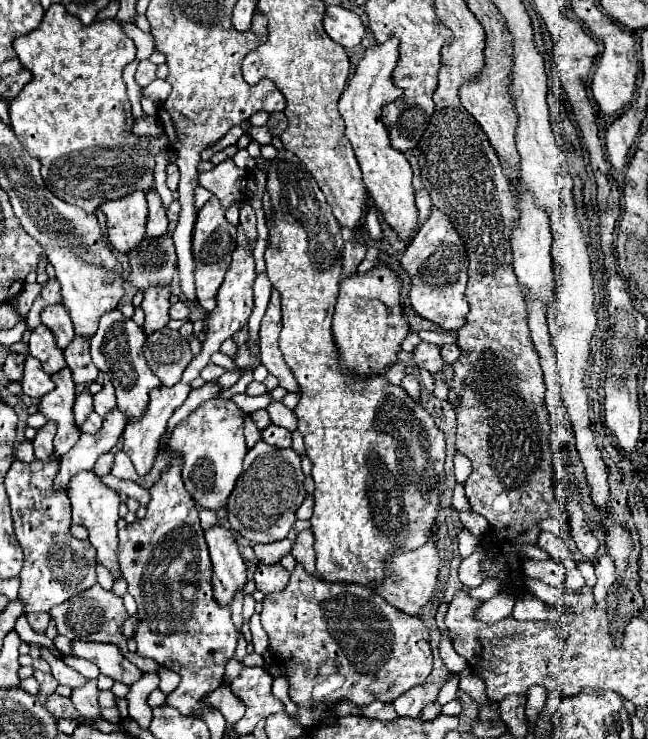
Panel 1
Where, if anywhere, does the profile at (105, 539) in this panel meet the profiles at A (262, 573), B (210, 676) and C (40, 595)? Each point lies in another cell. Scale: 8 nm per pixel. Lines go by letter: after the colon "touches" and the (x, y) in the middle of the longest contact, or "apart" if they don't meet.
A: apart
B: touches (117, 553)
C: touches (69, 507)

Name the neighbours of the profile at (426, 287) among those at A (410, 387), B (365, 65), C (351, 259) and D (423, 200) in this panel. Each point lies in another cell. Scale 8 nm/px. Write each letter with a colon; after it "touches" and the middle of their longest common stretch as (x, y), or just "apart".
A: apart
B: touches (414, 232)
C: apart
D: touches (428, 217)

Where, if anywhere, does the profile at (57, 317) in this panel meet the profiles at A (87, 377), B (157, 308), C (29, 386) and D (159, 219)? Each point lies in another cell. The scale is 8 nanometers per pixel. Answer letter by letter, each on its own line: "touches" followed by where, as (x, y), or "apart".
A: touches (69, 342)
B: apart
C: apart
D: apart

